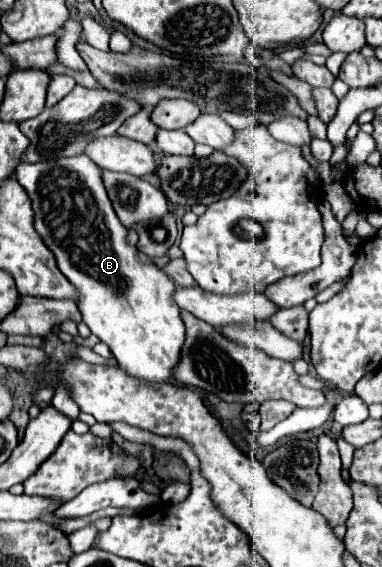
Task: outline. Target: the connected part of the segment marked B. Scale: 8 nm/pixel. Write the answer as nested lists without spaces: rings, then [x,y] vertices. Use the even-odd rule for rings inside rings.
[[[88,155],[54,159],[52,163],[22,163],[16,169],[16,179],[32,199],[36,231],[54,253],[58,269],[80,291],[78,309],[82,321],[110,347],[124,373],[146,383],[172,383],[174,367],[180,363],[180,351],[186,339],[180,309],[172,303],[174,283],[154,263],[150,263],[144,253],[126,243],[126,227],[112,211],[112,203],[108,203],[98,165]]]

